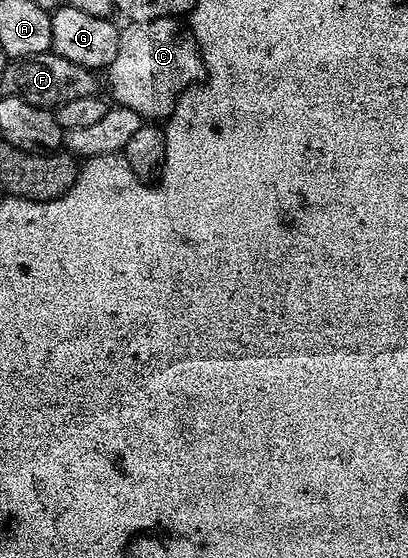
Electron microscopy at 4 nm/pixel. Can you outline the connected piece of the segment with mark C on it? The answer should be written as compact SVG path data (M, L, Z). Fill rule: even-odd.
M159 17L153 21L133 21L131 23L125 24L123 28L120 29L120 42L118 43L118 55L114 55L114 59L106 67L106 74L108 73L108 81L106 77L106 85L112 88L111 100L115 102L116 105L125 105L130 107L130 111L138 111L138 115L142 119L147 119L152 123L163 122L169 115L174 111L174 107L178 103L180 96L188 90L192 85L195 85L204 80L206 74L204 71L204 60L200 54L200 49L196 46L196 40L192 38L191 32L187 28L184 29L179 25L179 20L176 17Z

